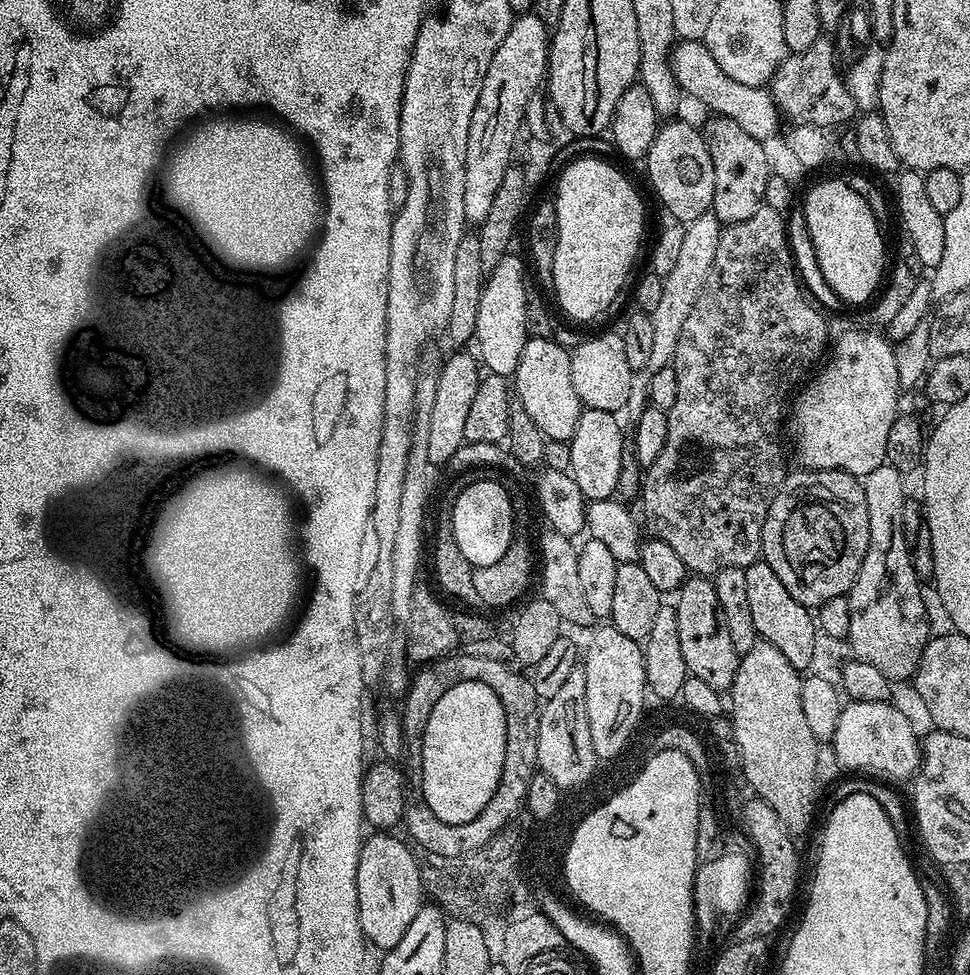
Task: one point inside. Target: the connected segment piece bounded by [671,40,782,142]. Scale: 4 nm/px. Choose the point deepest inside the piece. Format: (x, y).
(695, 71)

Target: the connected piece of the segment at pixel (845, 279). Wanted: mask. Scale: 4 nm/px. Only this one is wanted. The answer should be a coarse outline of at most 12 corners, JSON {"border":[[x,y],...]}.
{"border":[[844,178],[802,203],[825,285],[867,305],[885,233]]}

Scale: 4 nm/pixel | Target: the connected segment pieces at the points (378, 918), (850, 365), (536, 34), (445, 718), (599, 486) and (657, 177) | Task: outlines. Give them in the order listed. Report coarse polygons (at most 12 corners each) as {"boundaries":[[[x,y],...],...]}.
{"boundaries":[[[388,830],[361,843],[358,922],[381,953],[426,900],[417,853]],[[852,328],[791,405],[805,469],[863,478],[901,411],[893,341]],[[513,19],[466,142],[464,218],[479,226],[513,163],[550,28]],[[451,687],[422,738],[424,807],[478,818],[498,790],[506,714]],[[584,408],[570,475],[589,502],[620,486],[626,432],[617,413]],[[661,123],[648,180],[676,222],[709,211],[714,162],[701,129]]]}

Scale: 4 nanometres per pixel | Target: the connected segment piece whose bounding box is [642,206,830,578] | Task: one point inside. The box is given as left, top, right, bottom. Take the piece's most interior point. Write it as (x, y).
(753, 334)

